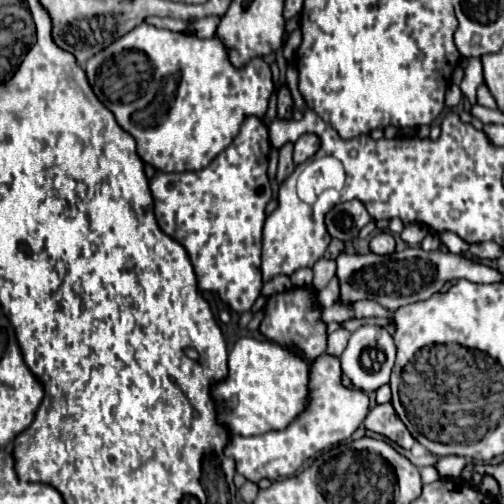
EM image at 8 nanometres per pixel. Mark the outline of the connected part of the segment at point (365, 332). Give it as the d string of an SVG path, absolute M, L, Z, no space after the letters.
M368 324L368 326L360 326L356 332L352 332L348 346L340 356L340 364L342 364L342 372L352 380L352 384L358 390L376 392L380 386L388 384L390 372L394 366L394 358L396 358L396 346L394 346L394 340L388 334L388 330L384 330L382 326L376 326L376 324Z

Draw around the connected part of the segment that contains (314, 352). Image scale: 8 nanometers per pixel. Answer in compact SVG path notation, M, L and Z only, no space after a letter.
M306 288L286 290L274 294L266 304L266 316L260 324L260 332L282 346L296 344L306 360L314 360L326 352L326 326L320 322L320 310L314 310L314 292Z

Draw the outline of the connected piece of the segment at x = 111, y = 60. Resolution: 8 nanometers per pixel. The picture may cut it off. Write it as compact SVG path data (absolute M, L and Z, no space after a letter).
M148 22L136 26L132 32L112 42L86 62L86 76L100 102L116 116L116 122L138 144L138 156L162 172L186 172L206 168L240 130L240 124L248 116L260 116L268 112L270 96L274 94L274 82L270 66L264 58L252 58L244 68L236 68L228 60L228 48L220 44L218 36L198 38L190 32L172 32L156 28Z

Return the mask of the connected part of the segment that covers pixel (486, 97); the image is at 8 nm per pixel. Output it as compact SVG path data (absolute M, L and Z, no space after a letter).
M480 84L478 86L478 104L480 106L486 106L486 108L496 108L496 100L492 98L492 94L488 92L488 86L486 84Z

